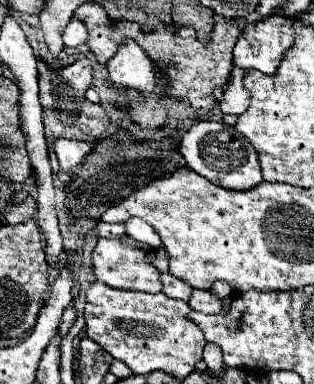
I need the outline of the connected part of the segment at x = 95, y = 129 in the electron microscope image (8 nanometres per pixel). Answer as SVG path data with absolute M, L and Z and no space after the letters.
M82 57L74 65L64 67L64 69L50 69L46 63L38 63L38 75L40 75L40 103L44 107L44 127L46 127L46 139L54 143L58 137L66 139L80 139L94 143L108 127L110 119L106 111L90 103L84 97L84 91L92 83L92 63L90 59Z

